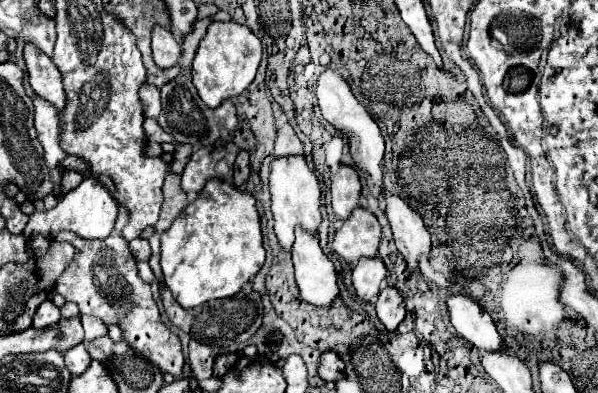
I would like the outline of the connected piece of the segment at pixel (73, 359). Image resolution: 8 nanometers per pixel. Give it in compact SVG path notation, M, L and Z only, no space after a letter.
M76 345L76 347L68 349L68 351L64 351L64 363L66 363L66 367L68 367L68 371L72 375L84 373L84 369L88 369L90 361L92 359L88 357L88 351L84 349L84 345Z

